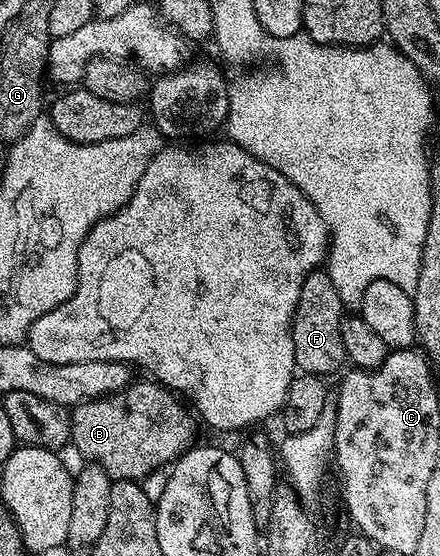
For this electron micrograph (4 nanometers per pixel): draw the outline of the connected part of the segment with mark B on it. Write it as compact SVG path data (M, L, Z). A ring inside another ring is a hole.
M136 379L121 391L114 392L112 396L102 396L100 400L87 400L84 404L76 404L71 412L73 448L84 456L84 461L101 465L112 481L142 481L144 479L142 476L147 476L150 472L157 471L158 468L166 469L196 443L197 420L185 407L184 401L170 388L164 388L154 379L143 379L147 380Z

